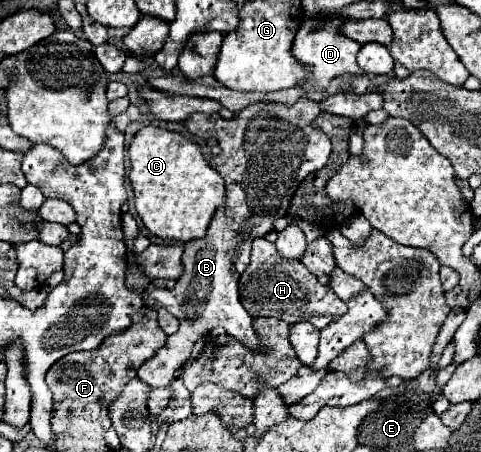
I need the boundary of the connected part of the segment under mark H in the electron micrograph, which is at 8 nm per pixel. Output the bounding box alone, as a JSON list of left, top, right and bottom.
[240,237,348,329]

